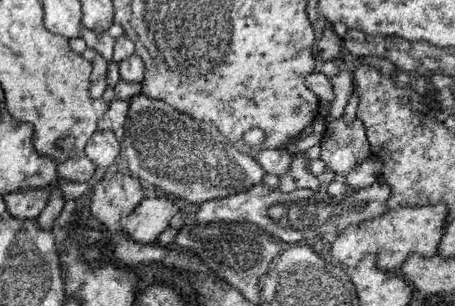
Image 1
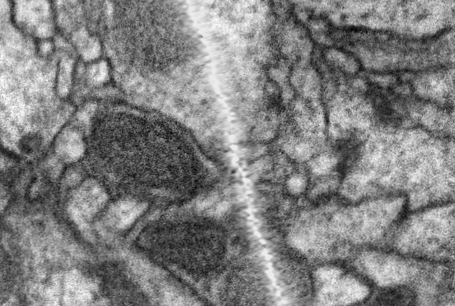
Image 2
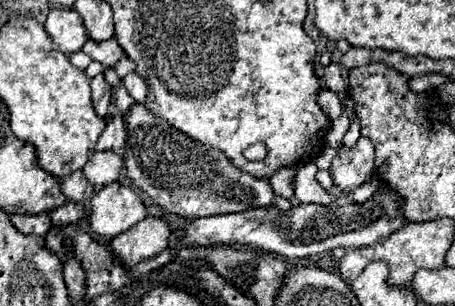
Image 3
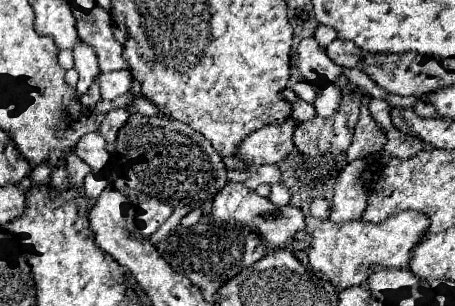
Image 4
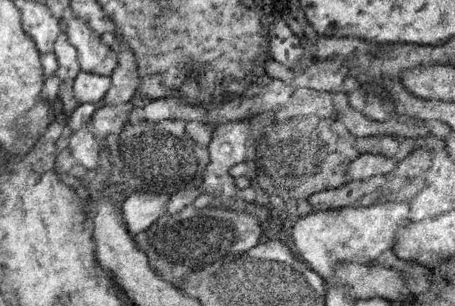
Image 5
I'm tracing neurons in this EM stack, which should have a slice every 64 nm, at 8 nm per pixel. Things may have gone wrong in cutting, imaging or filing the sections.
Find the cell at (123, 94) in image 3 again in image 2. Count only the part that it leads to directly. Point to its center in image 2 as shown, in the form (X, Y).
(111, 93)

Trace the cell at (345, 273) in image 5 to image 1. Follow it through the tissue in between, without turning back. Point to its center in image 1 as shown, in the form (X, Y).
(430, 274)

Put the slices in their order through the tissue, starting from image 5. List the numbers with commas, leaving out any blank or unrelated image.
5, 4, 2, 1, 3

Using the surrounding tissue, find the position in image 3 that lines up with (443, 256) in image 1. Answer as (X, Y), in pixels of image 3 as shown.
(448, 267)

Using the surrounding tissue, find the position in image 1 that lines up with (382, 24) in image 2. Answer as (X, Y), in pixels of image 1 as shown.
(417, 30)

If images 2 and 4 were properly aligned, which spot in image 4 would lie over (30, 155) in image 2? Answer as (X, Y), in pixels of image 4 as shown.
(50, 164)

